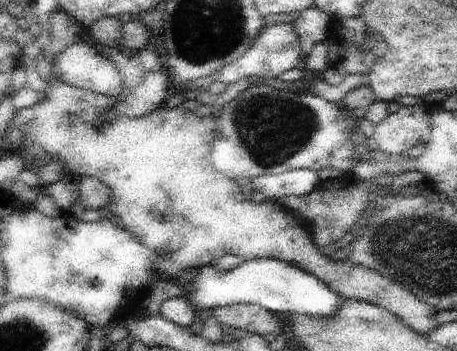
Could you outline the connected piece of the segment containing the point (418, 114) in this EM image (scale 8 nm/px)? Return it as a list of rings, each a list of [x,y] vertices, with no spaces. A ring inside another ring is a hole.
[[[425,104],[405,106],[390,113],[376,128],[373,138],[377,141],[380,149],[388,154],[408,156],[408,150],[418,142],[428,144],[431,139],[431,117],[429,107]]]

